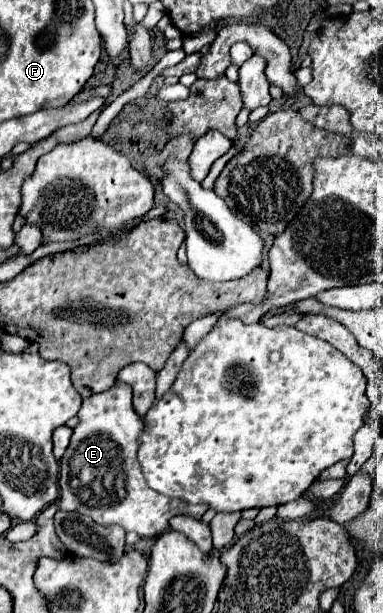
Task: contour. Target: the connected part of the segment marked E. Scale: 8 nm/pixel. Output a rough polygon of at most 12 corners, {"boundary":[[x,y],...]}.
{"boundary":[[118,383],[84,399],[58,461],[60,509],[158,537],[176,503],[146,485],[142,419]]}

